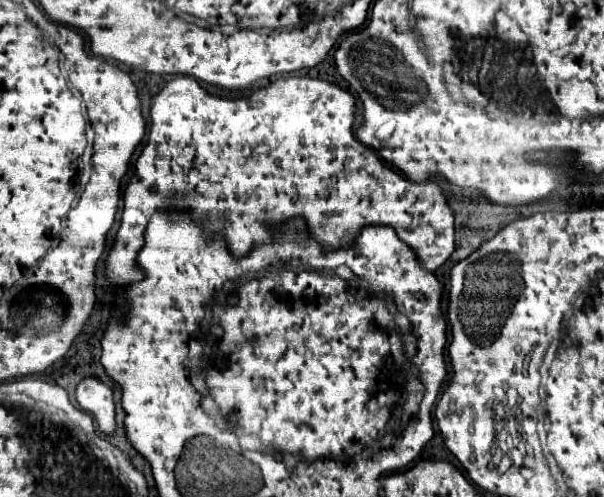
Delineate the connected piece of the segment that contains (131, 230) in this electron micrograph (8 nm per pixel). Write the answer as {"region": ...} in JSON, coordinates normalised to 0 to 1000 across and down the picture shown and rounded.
{"region":[[[512,153],[464,155],[442,175],[429,175],[392,199],[353,191],[320,155],[290,155],[280,163],[250,203],[247,284],[224,328],[227,352],[214,360],[207,380],[200,457],[177,517],[174,545],[187,577],[233,561],[224,517],[237,497],[247,433],[267,416],[316,416],[323,433],[353,437],[356,449],[366,449],[366,469],[379,481],[379,501],[392,513],[406,513],[419,489],[450,489],[450,461],[459,445],[505,437],[515,473],[538,501],[581,493],[604,453],[647,453],[690,505],[704,541],[720,545],[730,537],[753,501],[750,425],[740,400],[724,368],[680,368],[654,336],[631,324],[618,300],[604,296],[584,268],[584,227],[588,199],[581,187]]]}

